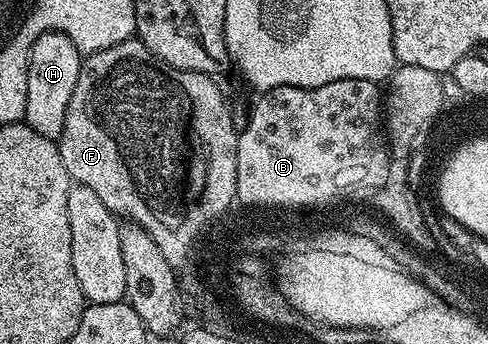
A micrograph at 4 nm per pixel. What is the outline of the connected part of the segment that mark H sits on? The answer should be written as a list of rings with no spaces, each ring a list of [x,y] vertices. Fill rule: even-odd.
[[[45,32],[36,40],[30,51],[28,62],[28,90],[26,91],[26,115],[24,122],[36,134],[44,134],[44,138],[57,141],[64,130],[68,104],[72,102],[72,90],[76,90],[76,82],[80,78],[83,53],[62,32]]]

